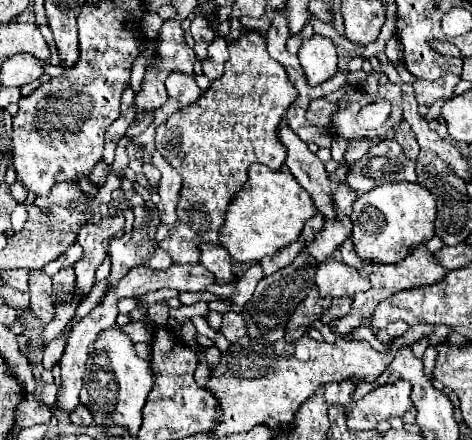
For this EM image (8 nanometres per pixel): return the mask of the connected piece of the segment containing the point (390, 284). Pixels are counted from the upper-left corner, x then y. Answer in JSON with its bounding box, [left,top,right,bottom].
[334,245,446,339]

